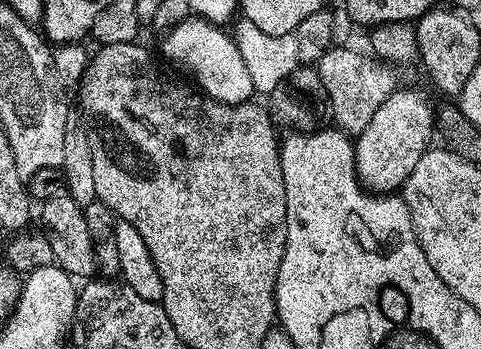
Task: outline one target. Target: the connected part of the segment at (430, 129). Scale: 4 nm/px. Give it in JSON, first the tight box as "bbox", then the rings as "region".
{"bbox":[354,87,436,194],"region":[[[399,87],[372,114],[372,122],[354,140],[354,165],[362,187],[375,194],[394,194],[405,184],[416,162],[436,136],[436,108],[418,88]]]}

